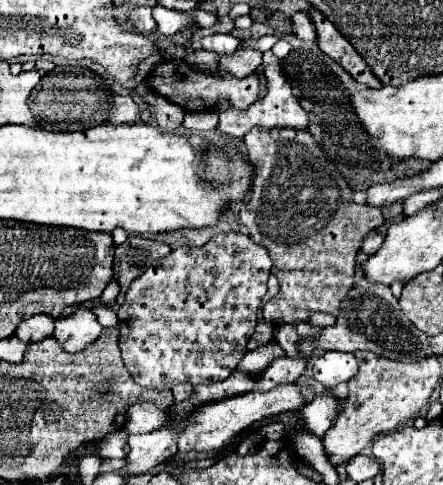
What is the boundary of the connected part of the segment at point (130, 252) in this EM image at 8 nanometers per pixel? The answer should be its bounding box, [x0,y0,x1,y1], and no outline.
[113,237,171,305]

